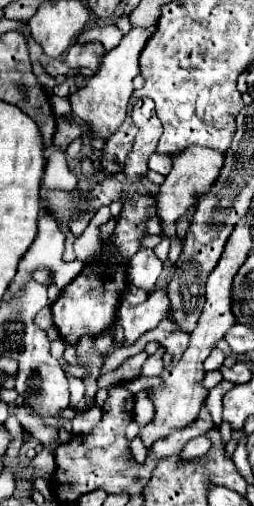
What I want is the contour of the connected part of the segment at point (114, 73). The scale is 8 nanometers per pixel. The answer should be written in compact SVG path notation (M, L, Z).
M151 25L147 29L133 27L121 39L121 43L115 49L105 53L99 71L87 81L87 85L81 91L71 93L67 97L69 103L71 103L73 113L81 121L87 121L93 127L95 135L101 135L103 139L109 139L117 131L117 127L123 123L123 119L127 117L127 103L129 103L129 97L133 95L133 77L139 75L139 55L141 55L141 49L147 45L149 37L153 37L155 31L157 31L157 25Z

